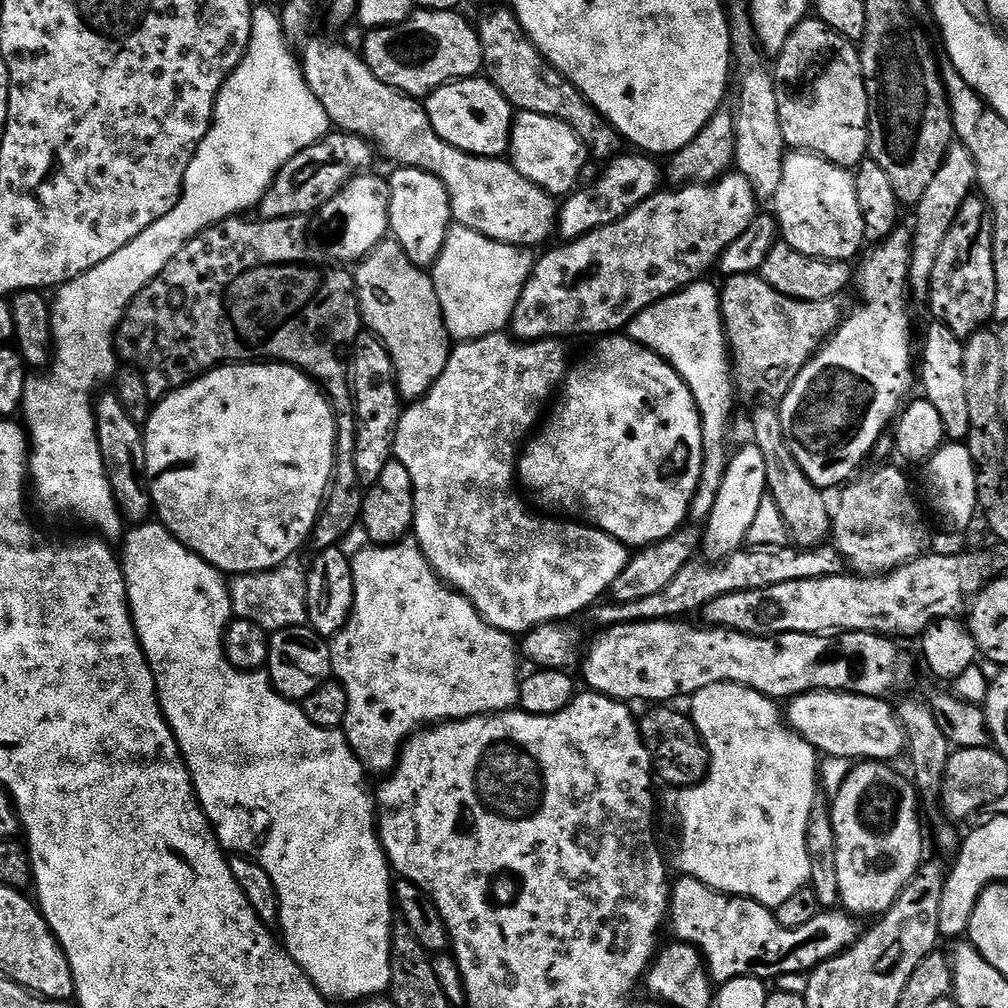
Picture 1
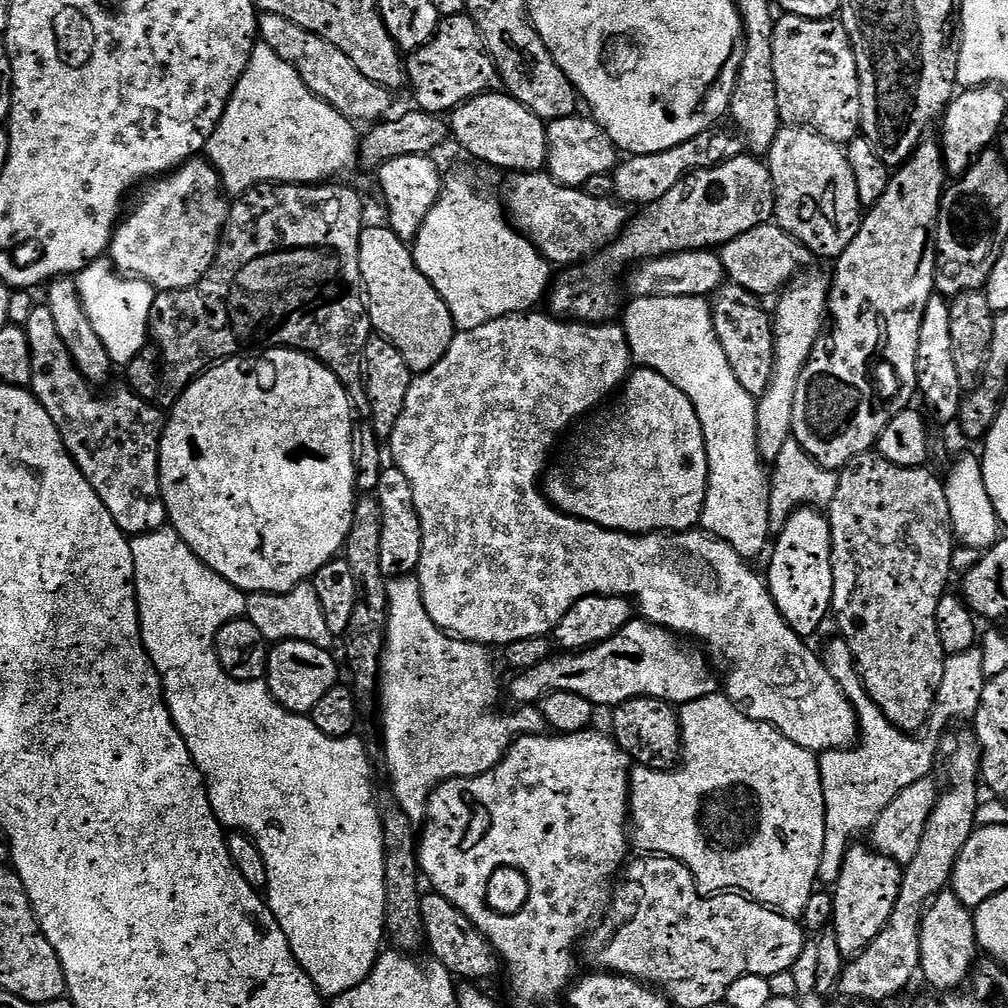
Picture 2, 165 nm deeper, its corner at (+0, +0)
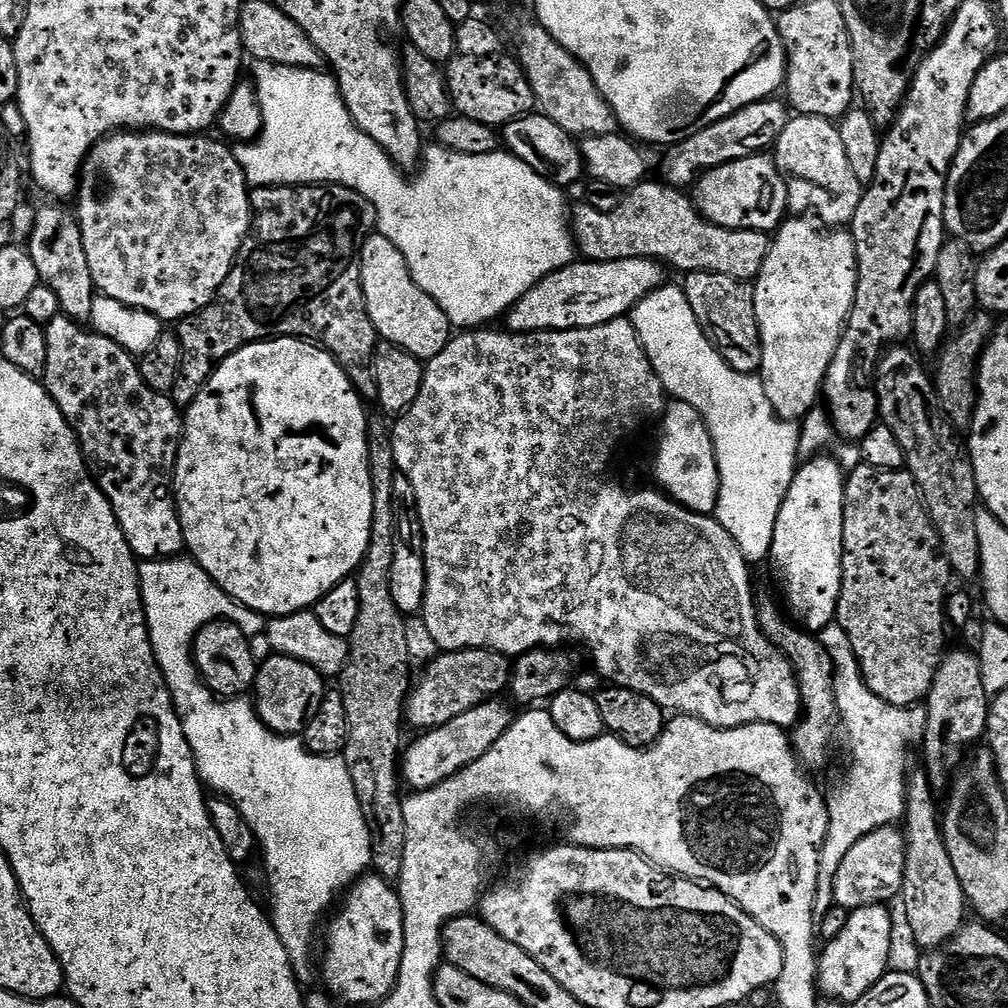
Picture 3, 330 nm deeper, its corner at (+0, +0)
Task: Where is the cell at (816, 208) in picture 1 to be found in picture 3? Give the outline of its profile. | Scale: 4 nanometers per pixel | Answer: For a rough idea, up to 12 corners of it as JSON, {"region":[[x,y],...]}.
{"region":[[793,115],[776,139],[788,199],[851,225],[862,185],[842,134]]}

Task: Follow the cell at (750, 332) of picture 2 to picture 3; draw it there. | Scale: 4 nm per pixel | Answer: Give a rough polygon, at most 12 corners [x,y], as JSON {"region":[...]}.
{"region":[[689,272],[698,326],[734,370],[759,373],[753,285]]}

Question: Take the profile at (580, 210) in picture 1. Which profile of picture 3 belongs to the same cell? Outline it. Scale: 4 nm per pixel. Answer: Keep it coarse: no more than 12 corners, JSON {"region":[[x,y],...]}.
{"region":[[759,100],[667,149],[663,179],[684,190],[701,172],[763,153],[789,105]]}

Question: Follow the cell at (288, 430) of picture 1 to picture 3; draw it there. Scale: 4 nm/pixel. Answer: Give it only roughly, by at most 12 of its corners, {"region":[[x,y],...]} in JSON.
{"region":[[295,336],[183,413],[187,555],[265,618],[364,561],[369,413]]}

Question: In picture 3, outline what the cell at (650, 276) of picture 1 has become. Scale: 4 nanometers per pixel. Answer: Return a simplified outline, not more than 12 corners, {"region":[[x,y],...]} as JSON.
{"region":[[775,159],[701,172],[690,195],[723,228],[775,233],[790,208]]}

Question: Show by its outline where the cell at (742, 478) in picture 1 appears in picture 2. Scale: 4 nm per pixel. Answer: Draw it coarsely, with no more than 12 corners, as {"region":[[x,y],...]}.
{"region":[[805,271],[774,308],[774,374],[756,405],[761,460],[793,437],[798,378],[829,315],[830,280]]}

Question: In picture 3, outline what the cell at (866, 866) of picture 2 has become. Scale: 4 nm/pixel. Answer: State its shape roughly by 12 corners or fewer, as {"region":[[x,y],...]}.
{"region":[[851,909],[818,956],[825,997],[854,1002],[892,956],[892,916]]}

